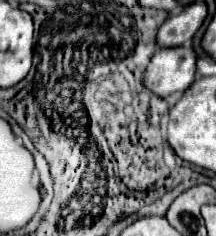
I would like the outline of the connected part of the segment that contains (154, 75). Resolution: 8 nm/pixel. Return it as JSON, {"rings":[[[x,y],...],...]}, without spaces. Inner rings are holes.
{"rings":[[[190,46],[156,48],[142,84],[156,96],[168,98],[174,92],[184,92],[196,78],[196,54]]]}

